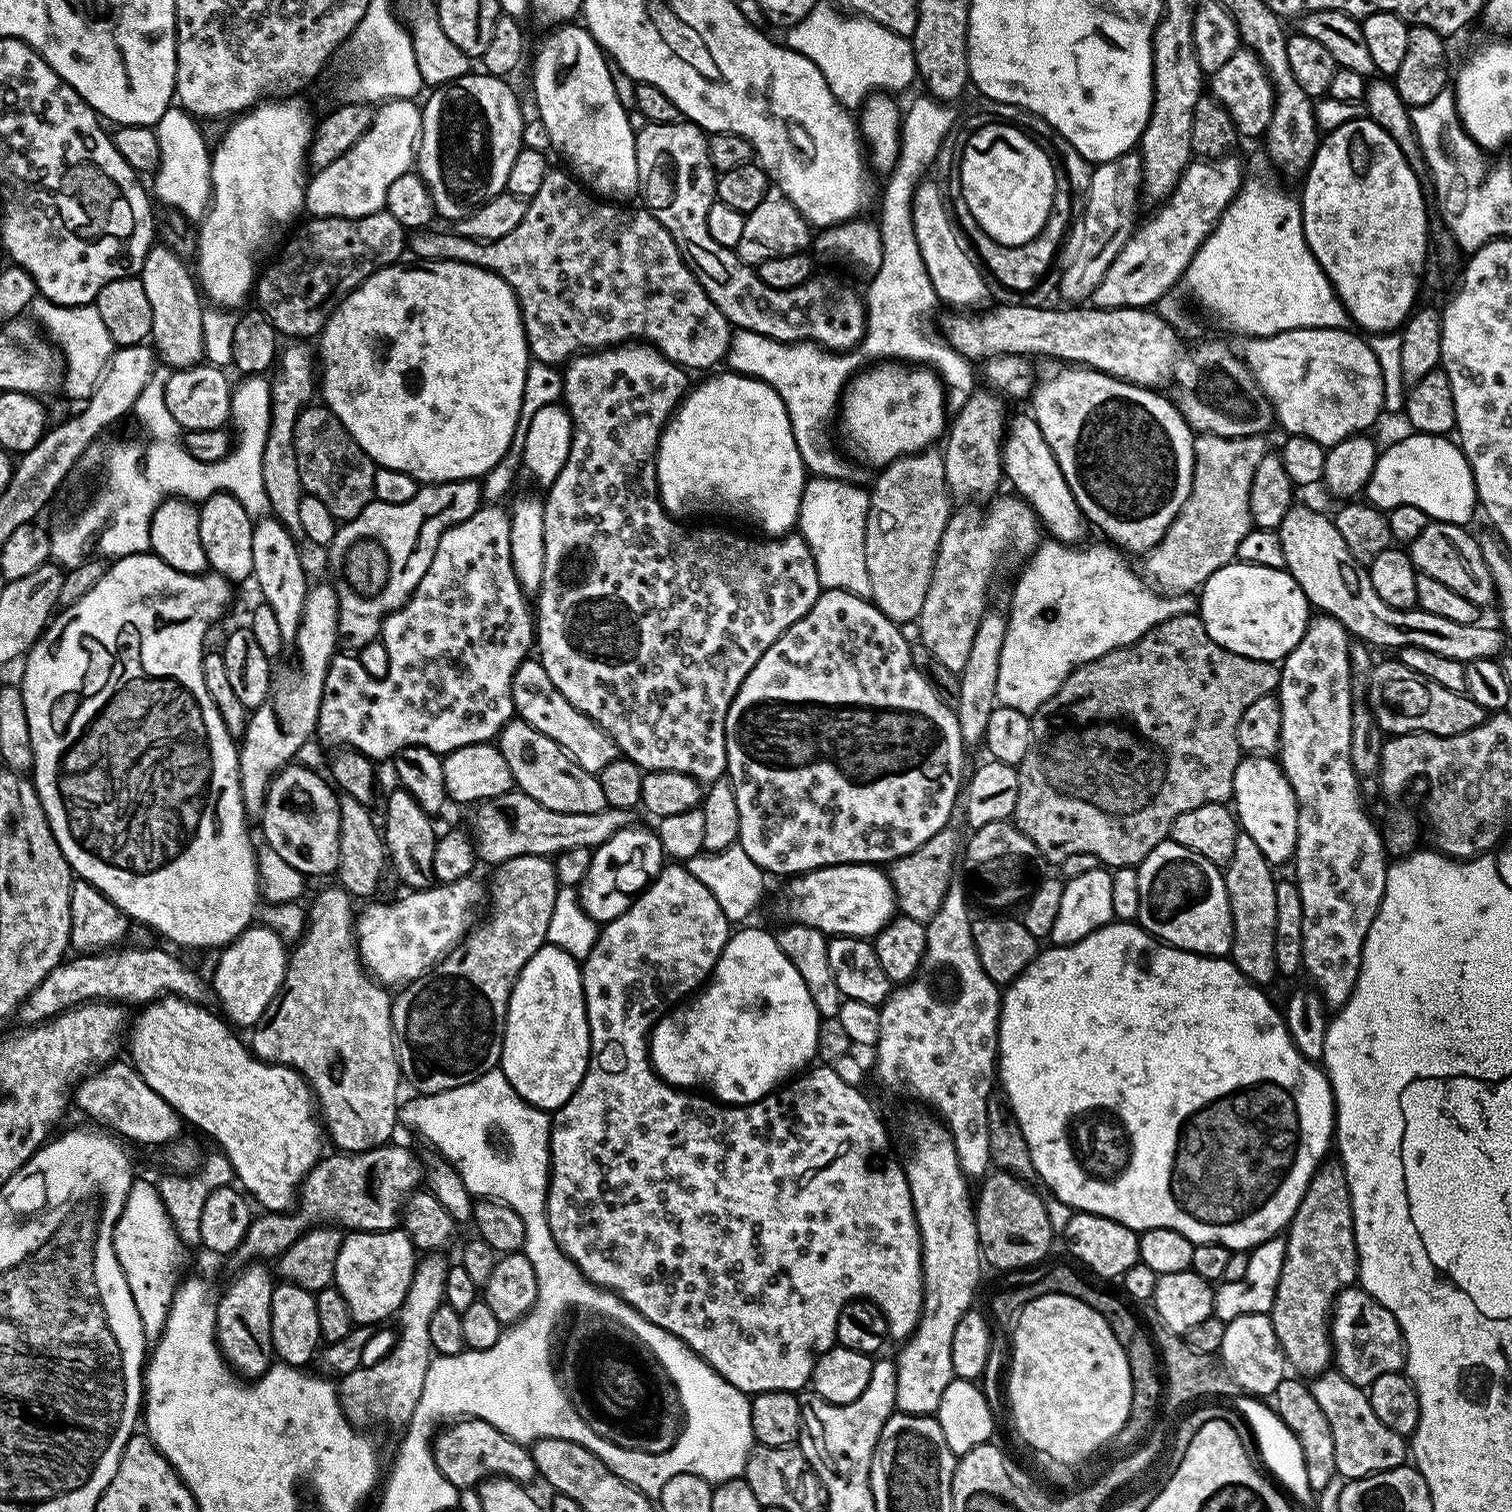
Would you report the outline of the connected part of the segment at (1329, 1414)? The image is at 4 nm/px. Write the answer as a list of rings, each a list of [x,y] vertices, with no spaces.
[[[1335,1370],[1320,1373],[1311,1381],[1310,1387],[1322,1414],[1326,1414],[1326,1422],[1330,1422],[1336,1474],[1344,1476],[1346,1481],[1361,1480],[1370,1474],[1405,1467],[1410,1456],[1405,1437],[1394,1434],[1390,1426],[1378,1419],[1365,1389]]]

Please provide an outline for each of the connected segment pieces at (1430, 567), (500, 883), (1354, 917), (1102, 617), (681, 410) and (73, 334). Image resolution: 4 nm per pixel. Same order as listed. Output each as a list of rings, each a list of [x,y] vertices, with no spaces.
[[[1434,520],[1428,523],[1426,530],[1418,534],[1412,543],[1407,545],[1406,551],[1412,558],[1412,564],[1417,573],[1430,578],[1438,578],[1442,586],[1450,586],[1454,594],[1462,594],[1462,598],[1470,598],[1476,607],[1484,610],[1487,604],[1491,605],[1496,598],[1494,578],[1490,578],[1490,570],[1482,558],[1480,541],[1468,533],[1467,527]]]
[[[519,856],[510,858],[493,872],[496,873],[492,876],[493,888],[490,888],[492,913],[488,921],[481,928],[473,927],[431,970],[403,985],[397,991],[400,993],[395,993],[392,1002],[392,1034],[396,1037],[396,1060],[400,1064],[400,1075],[417,1088],[417,1093],[425,1096],[466,1086],[466,1082],[474,1082],[499,1065],[510,994],[522,966],[534,958],[548,938],[554,898],[562,887],[556,878],[555,863],[546,856]]]
[[[1313,615],[1298,646],[1294,646],[1294,650],[1290,650],[1290,654],[1284,657],[1280,664],[1278,689],[1282,710],[1278,763],[1294,790],[1298,806],[1294,879],[1298,894],[1302,894],[1303,971],[1308,972],[1309,978],[1312,979],[1311,987],[1324,999],[1324,1007],[1328,1010],[1343,1008],[1350,994],[1354,994],[1354,986],[1358,982],[1362,966],[1366,934],[1380,909],[1390,867],[1389,861],[1384,861],[1385,837],[1364,813],[1365,801],[1362,799],[1360,784],[1356,781],[1354,766],[1350,762],[1354,685],[1349,643],[1350,637],[1342,622],[1338,622],[1333,616]]]
[[[1044,540],[1027,559],[1027,565],[1010,592],[1006,642],[1002,642],[998,662],[996,698],[1003,707],[1022,710],[1022,714],[1032,716],[1048,697],[1059,690],[1074,669],[1102,658],[1110,650],[1133,644],[1155,624],[1174,616],[1191,615],[1197,609],[1193,595],[1161,594],[1122,560],[1123,553],[1117,547],[1104,544],[1076,547],[1060,541]]]
[[[724,370],[724,373],[721,376],[712,376],[709,380],[704,380],[700,385],[693,387],[691,391],[689,391],[688,395],[684,397],[683,400],[680,401],[680,407],[676,409],[675,412],[672,413],[669,421],[664,426],[664,432],[660,435],[660,445],[658,446],[658,450],[656,451],[656,487],[660,493],[660,504],[674,517],[677,518],[685,518],[684,516],[696,516],[699,512],[717,512],[720,516],[737,516],[740,520],[753,520],[754,523],[757,524],[758,527],[761,528],[761,533],[767,534],[772,538],[779,538],[785,534],[791,533],[793,529],[797,527],[797,520],[799,518],[799,504],[802,502],[802,494],[804,483],[806,481],[806,469],[804,467],[804,463],[802,462],[802,458],[800,457],[800,451],[798,450],[798,442],[794,438],[794,430],[790,426],[790,418],[786,414],[786,406],[782,402],[782,398],[778,398],[778,394],[776,391],[772,389],[766,382],[762,382],[761,380],[755,380],[752,376],[742,376],[738,372],[733,372],[731,370]]]
[[[37,295],[32,301],[30,312],[33,312],[31,315],[38,321],[39,327],[54,341],[55,347],[62,350],[63,359],[64,356],[68,359],[68,377],[65,380],[63,377],[62,392],[64,388],[66,395],[73,396],[76,400],[81,399],[80,401],[91,397],[92,391],[100,385],[100,380],[108,371],[114,351],[110,330],[106,330],[102,314],[98,314],[98,310],[92,304],[62,306],[50,302],[42,295]]]

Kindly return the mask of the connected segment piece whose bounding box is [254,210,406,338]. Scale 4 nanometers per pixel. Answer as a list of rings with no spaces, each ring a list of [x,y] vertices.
[[[387,210],[362,218],[330,218],[329,216],[308,218],[283,241],[282,247],[275,253],[276,261],[265,272],[263,269],[259,273],[254,285],[254,300],[257,300],[255,303],[259,310],[264,313],[265,318],[272,323],[281,337],[316,338],[323,332],[326,322],[332,316],[332,311],[359,284],[366,282],[370,274],[397,263],[403,257],[400,256],[403,252],[406,252],[406,230],[402,222],[398,222],[398,218],[394,218],[394,214],[390,214]]]

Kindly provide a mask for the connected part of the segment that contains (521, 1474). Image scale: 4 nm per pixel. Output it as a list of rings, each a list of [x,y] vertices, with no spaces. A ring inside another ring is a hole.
[[[461,1418],[441,1427],[432,1441],[432,1453],[438,1470],[461,1490],[475,1489],[491,1476],[509,1476],[525,1486],[531,1485],[531,1480],[535,1481],[538,1476],[534,1458],[525,1445],[475,1418]]]

